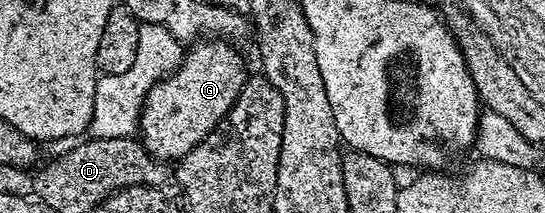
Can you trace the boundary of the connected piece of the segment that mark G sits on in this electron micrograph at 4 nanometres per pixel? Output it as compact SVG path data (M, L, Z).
M205 38L196 41L192 47L183 52L180 65L160 82L156 83L144 99L144 108L140 110L140 126L138 138L144 148L156 159L179 161L183 155L190 153L194 145L201 143L211 131L217 127L244 87L244 82L250 78L249 72L244 72L244 59L239 55L233 44L222 39Z

